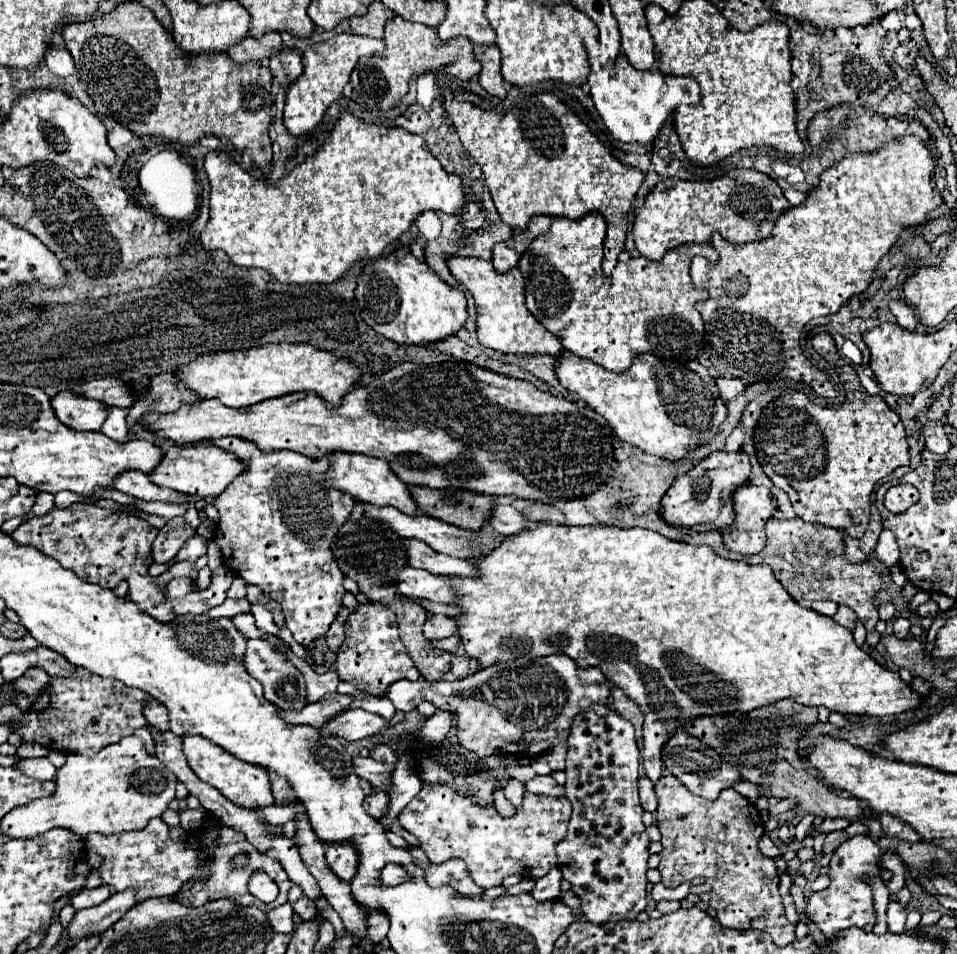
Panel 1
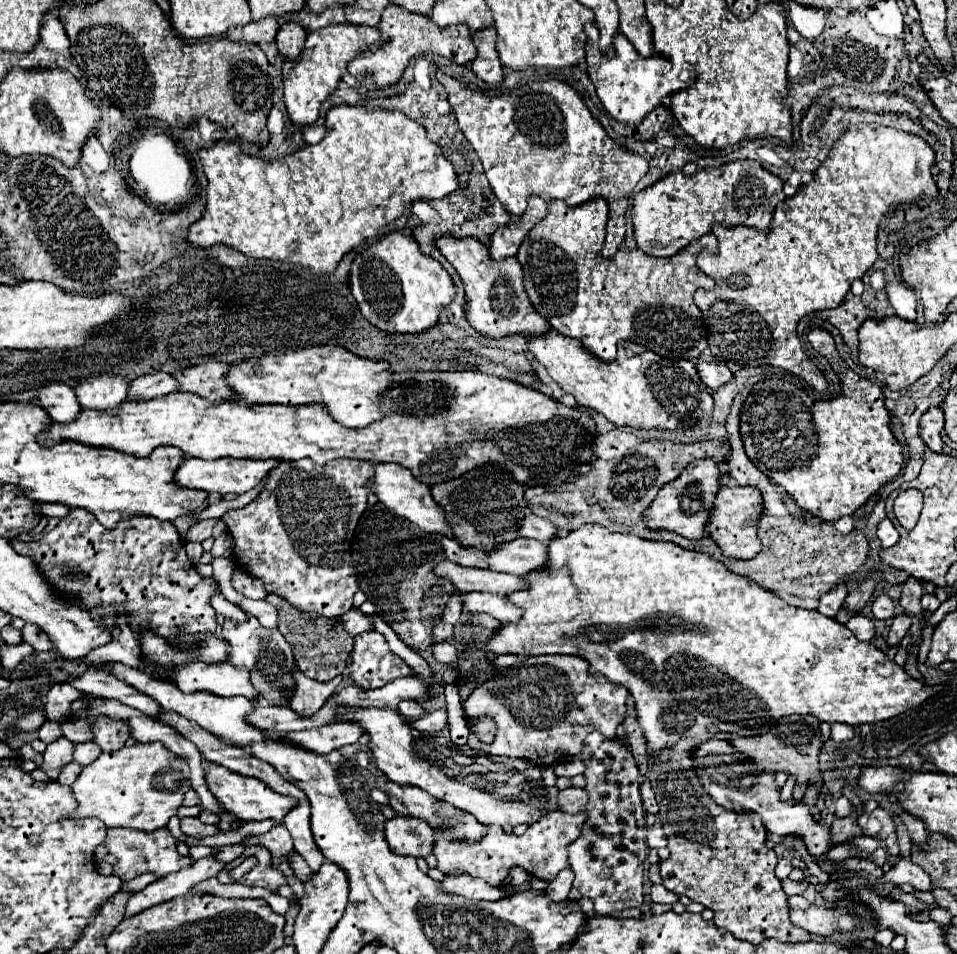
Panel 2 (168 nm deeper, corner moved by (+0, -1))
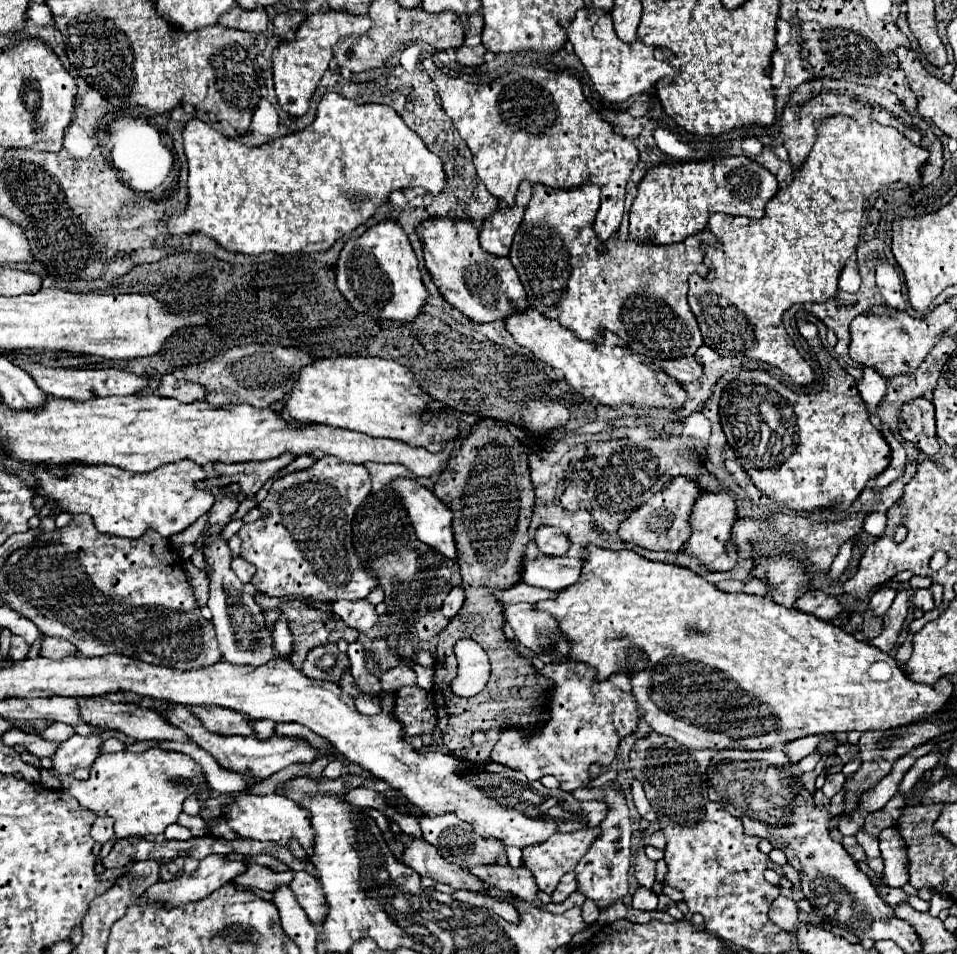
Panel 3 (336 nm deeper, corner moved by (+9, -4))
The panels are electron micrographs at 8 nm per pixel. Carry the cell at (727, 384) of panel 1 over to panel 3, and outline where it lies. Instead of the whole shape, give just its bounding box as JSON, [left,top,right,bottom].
[653,357,703,383]

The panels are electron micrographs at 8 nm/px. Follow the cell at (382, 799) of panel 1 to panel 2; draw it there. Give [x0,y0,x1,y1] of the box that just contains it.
[384,814,434,858]

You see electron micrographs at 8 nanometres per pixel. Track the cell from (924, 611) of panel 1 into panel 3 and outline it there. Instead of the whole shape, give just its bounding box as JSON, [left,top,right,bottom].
[913,589,935,611]

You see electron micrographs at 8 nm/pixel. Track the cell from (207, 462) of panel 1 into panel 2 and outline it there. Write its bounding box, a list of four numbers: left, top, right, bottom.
[174,458,278,494]

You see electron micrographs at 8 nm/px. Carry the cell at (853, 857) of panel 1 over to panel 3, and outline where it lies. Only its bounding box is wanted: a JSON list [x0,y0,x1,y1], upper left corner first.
[769,895,799,931]

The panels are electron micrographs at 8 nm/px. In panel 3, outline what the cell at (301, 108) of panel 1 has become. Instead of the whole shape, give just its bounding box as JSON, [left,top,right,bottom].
[273,11,371,117]

